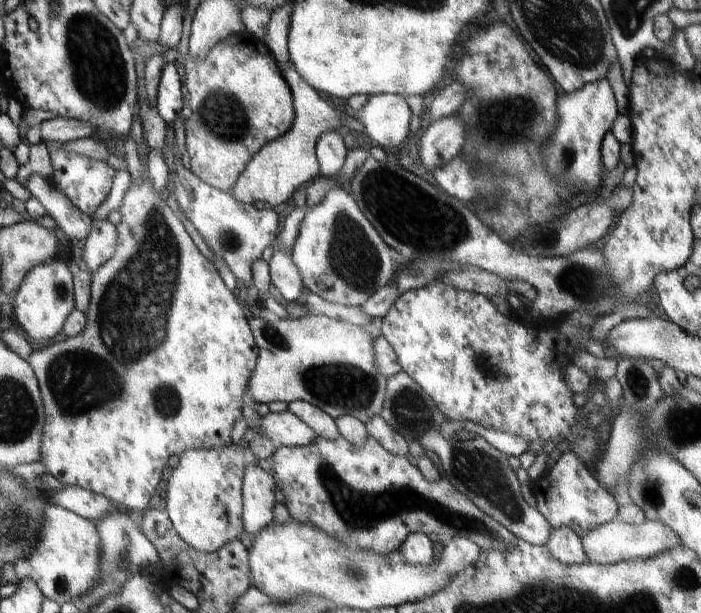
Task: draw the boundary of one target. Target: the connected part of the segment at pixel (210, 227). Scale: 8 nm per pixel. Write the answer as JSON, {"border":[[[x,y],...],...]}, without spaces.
{"border":[[[177,159],[176,165],[178,180],[169,182],[165,196],[174,195],[180,212],[192,223],[214,255],[220,256],[240,285],[254,287],[252,262],[262,259],[266,247],[273,246],[279,235],[280,224],[276,212],[273,208],[258,210],[254,205],[240,202],[230,191],[223,192],[202,182]]]}

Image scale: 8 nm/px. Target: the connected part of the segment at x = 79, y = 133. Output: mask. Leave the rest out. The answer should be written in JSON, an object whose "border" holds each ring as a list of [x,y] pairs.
{"border":[[[60,117],[52,120],[44,120],[40,124],[41,142],[68,143],[79,139],[90,139],[94,134],[94,126],[88,122],[78,122],[77,120],[68,120]]]}

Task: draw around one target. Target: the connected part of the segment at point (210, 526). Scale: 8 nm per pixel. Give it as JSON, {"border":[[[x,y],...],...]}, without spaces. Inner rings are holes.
{"border":[[[249,428],[238,444],[218,446],[218,448],[188,448],[180,454],[180,462],[172,472],[166,486],[166,513],[176,533],[192,549],[199,552],[220,550],[226,542],[236,539],[243,533],[243,498],[242,486],[245,467],[251,463],[249,443],[255,436]]]}

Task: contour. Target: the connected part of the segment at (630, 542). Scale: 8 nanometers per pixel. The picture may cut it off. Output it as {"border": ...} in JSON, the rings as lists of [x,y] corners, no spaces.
{"border":[[[615,518],[611,522],[600,524],[600,526],[592,526],[592,530],[588,530],[584,536],[580,542],[589,560],[601,565],[649,559],[664,551],[672,550],[676,545],[683,544],[679,536],[676,536],[672,530],[668,530],[668,526],[664,526],[662,522],[650,520],[640,525],[630,525]]]}

